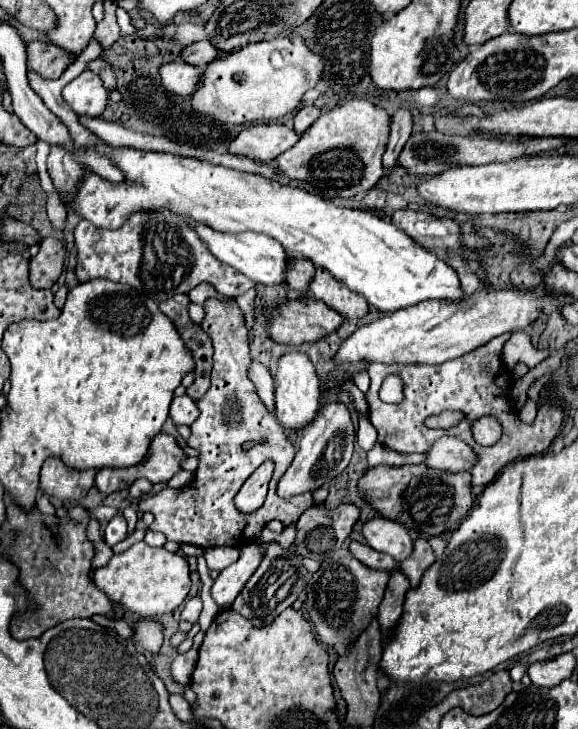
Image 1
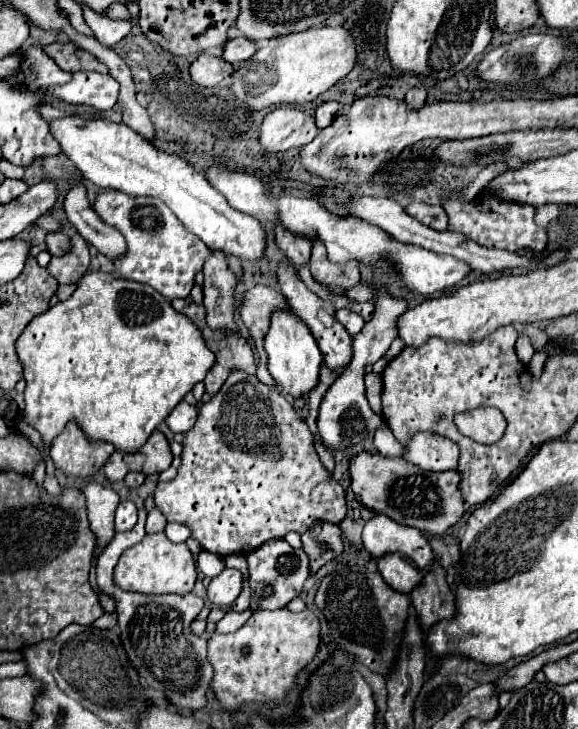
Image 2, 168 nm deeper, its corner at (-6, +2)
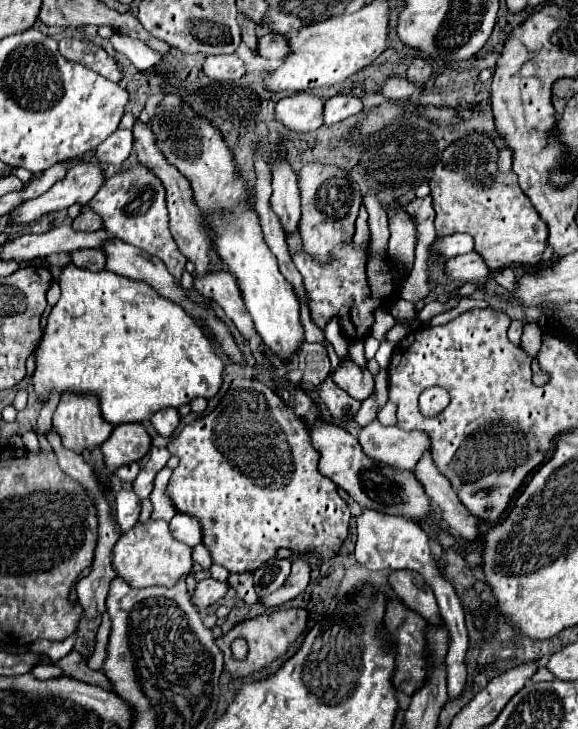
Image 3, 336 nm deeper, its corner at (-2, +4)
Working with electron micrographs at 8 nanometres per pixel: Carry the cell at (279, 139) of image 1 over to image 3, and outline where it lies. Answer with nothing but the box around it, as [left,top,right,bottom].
[276,93,324,131]

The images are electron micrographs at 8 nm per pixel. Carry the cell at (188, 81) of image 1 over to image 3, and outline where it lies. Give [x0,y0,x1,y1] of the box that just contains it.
[204,55,246,81]

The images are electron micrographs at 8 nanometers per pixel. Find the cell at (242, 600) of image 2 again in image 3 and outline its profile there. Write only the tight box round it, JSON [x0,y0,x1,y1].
[228,573,258,605]

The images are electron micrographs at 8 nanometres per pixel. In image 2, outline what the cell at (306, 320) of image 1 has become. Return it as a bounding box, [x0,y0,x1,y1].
[242,285,292,385]

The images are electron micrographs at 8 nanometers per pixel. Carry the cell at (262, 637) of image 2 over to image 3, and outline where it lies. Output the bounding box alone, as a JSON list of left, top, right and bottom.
[216,609,308,677]

